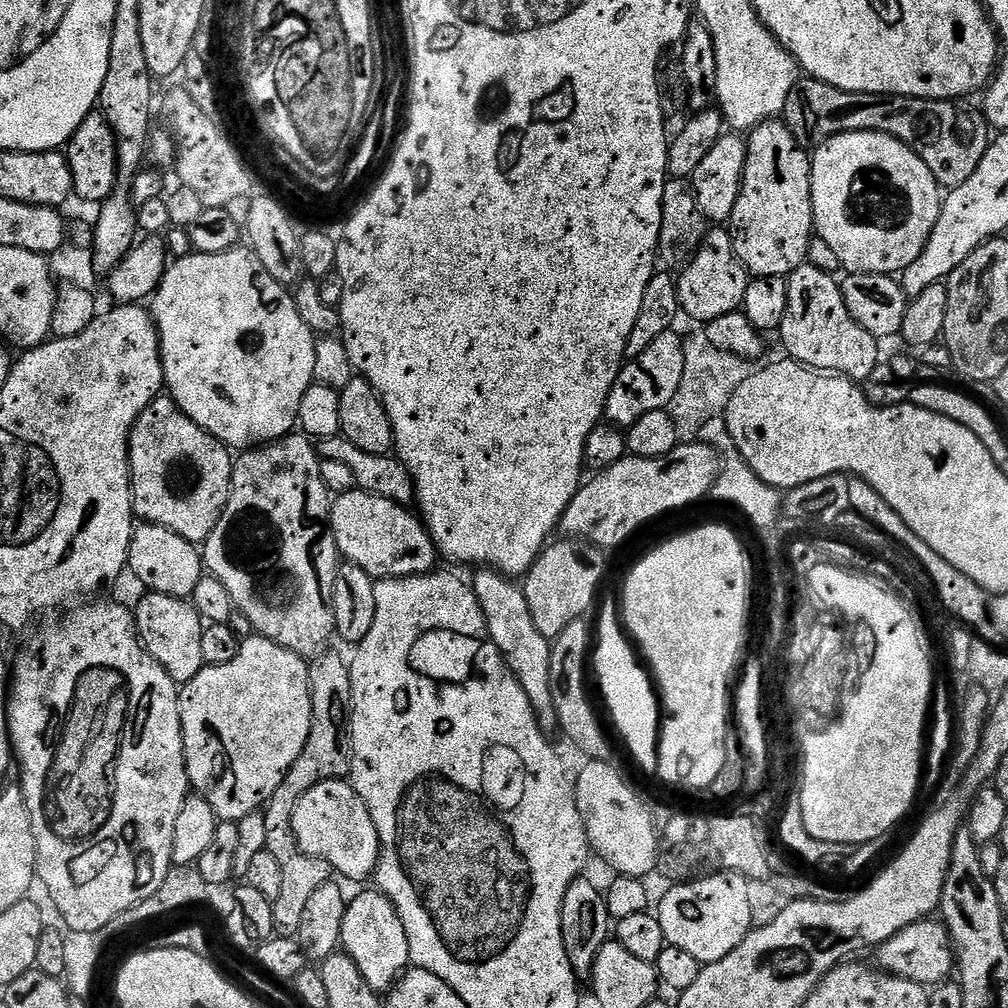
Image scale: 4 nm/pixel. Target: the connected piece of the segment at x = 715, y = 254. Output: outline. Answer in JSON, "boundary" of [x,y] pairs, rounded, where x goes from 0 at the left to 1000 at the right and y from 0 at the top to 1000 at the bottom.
{"boundary":[[[718,224],[703,225],[694,246],[679,263],[671,278],[676,311],[690,317],[687,319],[701,319],[731,309],[738,301],[743,277],[741,268],[728,252],[725,229]]]}

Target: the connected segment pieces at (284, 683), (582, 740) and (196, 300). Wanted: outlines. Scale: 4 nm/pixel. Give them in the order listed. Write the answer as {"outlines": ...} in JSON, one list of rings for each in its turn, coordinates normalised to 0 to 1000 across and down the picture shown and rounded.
{"outlines":[[[[251,629],[246,635],[238,636],[238,644],[232,657],[224,657],[224,661],[204,661],[188,678],[179,683],[179,711],[181,712],[181,732],[183,733],[187,777],[197,789],[201,790],[204,796],[208,796],[208,800],[212,800],[214,813],[219,815],[237,815],[248,808],[258,806],[265,799],[272,784],[276,784],[276,780],[280,780],[280,772],[284,772],[288,760],[292,760],[292,756],[296,756],[296,748],[300,748],[300,744],[308,732],[310,697],[308,696],[306,659],[303,652],[268,637],[262,631]]],[[[576,613],[565,617],[562,625],[552,632],[548,639],[548,652],[546,653],[546,688],[550,692],[552,717],[555,725],[575,746],[580,746],[583,754],[606,755],[607,738],[583,695],[583,683],[579,680],[579,662],[585,659],[585,640],[589,635],[589,627],[583,624],[582,614]]],[[[235,244],[222,251],[194,250],[187,255],[172,257],[166,263],[166,270],[161,276],[153,294],[149,298],[151,318],[159,332],[159,358],[163,364],[163,379],[166,392],[189,415],[193,421],[200,423],[212,435],[225,440],[230,446],[249,446],[271,437],[279,437],[295,424],[300,403],[300,391],[312,380],[313,343],[314,334],[300,319],[294,307],[293,293],[278,279],[273,278],[260,264],[260,260],[246,244]]]]}

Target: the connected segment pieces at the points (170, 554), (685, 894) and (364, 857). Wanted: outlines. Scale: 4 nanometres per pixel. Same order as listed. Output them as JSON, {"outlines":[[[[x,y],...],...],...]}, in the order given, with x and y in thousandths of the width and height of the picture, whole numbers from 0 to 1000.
{"outlines":[[[[143,518],[132,527],[127,563],[144,579],[147,587],[187,593],[200,570],[200,548],[191,537],[173,530],[168,524]]],[[[711,865],[709,869],[698,869],[695,873],[672,876],[655,893],[655,918],[663,937],[682,942],[697,958],[707,956],[728,938],[732,938],[746,924],[746,902],[748,892],[743,874],[731,865]]],[[[344,773],[315,776],[296,792],[296,800],[292,800],[290,822],[294,837],[312,851],[319,851],[319,855],[327,855],[330,866],[334,870],[342,869],[345,873],[361,873],[373,864],[373,856],[377,853],[377,828],[371,819],[371,812],[367,812],[367,804],[363,804],[363,796],[349,783]]]]}

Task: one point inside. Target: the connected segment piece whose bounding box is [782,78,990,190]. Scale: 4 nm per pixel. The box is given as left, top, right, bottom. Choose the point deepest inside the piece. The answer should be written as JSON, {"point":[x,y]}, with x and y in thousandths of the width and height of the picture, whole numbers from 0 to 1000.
{"point":[943,141]}

